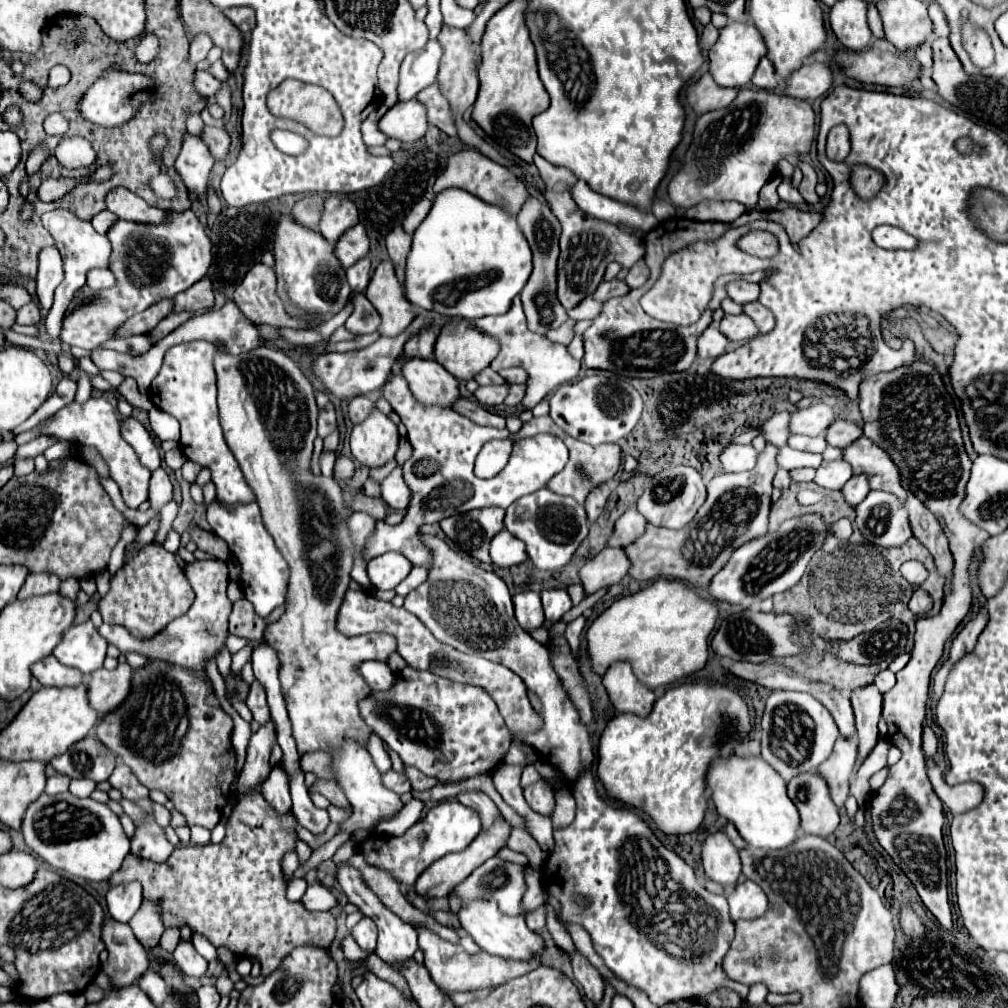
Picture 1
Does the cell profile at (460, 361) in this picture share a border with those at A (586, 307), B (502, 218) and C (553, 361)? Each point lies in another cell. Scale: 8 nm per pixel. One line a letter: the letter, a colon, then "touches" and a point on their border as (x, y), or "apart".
A: apart
B: touches (460, 319)
C: touches (488, 335)

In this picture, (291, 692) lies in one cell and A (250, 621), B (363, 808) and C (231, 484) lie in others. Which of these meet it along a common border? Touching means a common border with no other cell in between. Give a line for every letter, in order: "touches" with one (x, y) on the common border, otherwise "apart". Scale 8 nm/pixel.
A: touches (273, 621)
B: touches (346, 740)
C: touches (223, 433)

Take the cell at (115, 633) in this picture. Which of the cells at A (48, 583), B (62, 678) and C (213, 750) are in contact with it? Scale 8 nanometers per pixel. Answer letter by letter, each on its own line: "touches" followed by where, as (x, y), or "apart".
A: apart
B: apart
C: touches (193, 674)

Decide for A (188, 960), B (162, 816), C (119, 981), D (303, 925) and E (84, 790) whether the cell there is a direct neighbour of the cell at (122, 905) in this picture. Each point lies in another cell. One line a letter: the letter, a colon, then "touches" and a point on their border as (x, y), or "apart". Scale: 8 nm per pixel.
A: apart
B: apart
C: touches (116, 920)
D: touches (131, 880)
E: apart

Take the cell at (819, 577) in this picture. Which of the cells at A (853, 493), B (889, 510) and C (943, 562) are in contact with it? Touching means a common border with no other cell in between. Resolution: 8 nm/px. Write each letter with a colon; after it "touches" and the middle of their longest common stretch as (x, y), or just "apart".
A: apart
B: touches (882, 546)
C: touches (934, 562)

